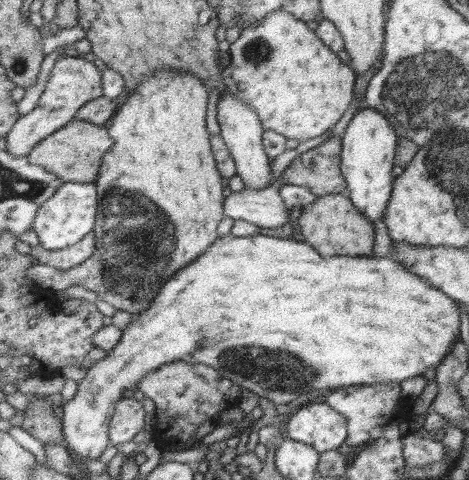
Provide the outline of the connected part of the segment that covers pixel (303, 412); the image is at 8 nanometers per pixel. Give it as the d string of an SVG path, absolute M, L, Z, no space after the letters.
M318 399L295 409L286 423L285 434L321 454L342 445L347 436L346 424L342 414Z

